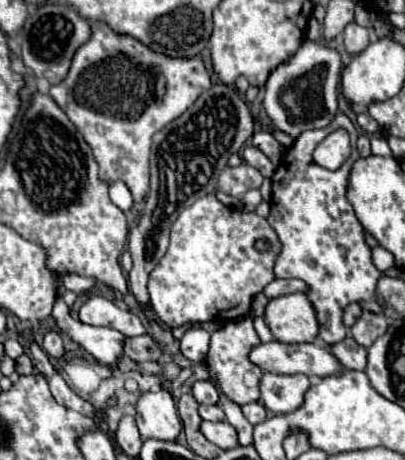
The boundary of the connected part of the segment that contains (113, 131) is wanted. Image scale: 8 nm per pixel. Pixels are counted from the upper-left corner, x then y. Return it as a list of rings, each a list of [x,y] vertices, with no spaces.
[[[92,22],[90,26],[90,40],[74,54],[68,76],[60,84],[50,86],[50,96],[68,114],[72,124],[80,130],[80,134],[92,148],[94,158],[100,166],[100,178],[104,182],[126,182],[134,200],[140,202],[150,188],[148,156],[152,136],[174,118],[180,118],[196,102],[196,98],[210,88],[210,74],[206,72],[206,66],[200,58],[170,58],[166,54],[150,50],[146,44],[138,42],[128,34],[114,32],[110,26],[106,26],[106,22]]]

